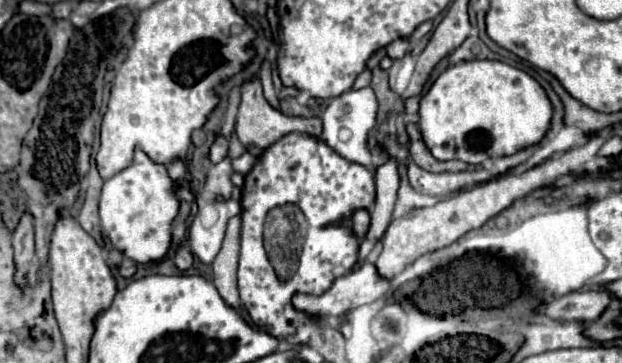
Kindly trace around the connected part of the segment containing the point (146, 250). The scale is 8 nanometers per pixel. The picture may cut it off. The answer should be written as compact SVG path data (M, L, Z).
M143 151L135 153L133 163L103 183L99 201L101 227L113 247L121 249L127 259L137 263L159 261L165 257L171 243L171 221L177 215L179 201L173 191L173 181L163 165L153 163Z

